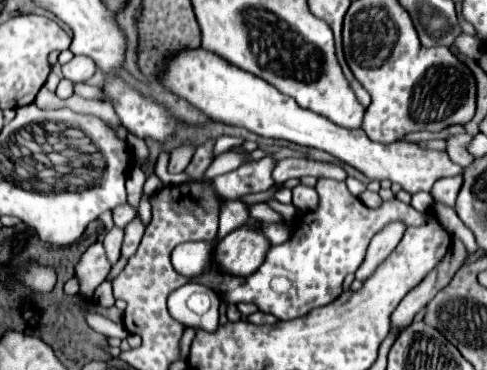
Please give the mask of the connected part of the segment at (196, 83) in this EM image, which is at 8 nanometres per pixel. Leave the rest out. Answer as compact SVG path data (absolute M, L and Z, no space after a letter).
M204 48L178 52L168 62L164 76L160 76L160 82L172 92L176 92L178 96L186 98L206 116L218 122L224 122L230 126L242 126L264 138L276 138L276 140L294 142L298 146L324 150L332 154L334 158L338 158L340 162L350 164L352 168L360 170L370 180L396 182L402 186L402 190L410 194L430 192L436 180L444 176L458 176L464 172L464 168L454 164L446 152L440 152L434 148L422 148L416 142L406 142L406 140L380 144L380 142L372 142L362 132L362 128L348 130L348 128L336 126L324 116L300 108L290 96L284 96L282 92L278 92L272 84L264 82L262 78L256 78L254 74L248 74L228 64L220 56Z

